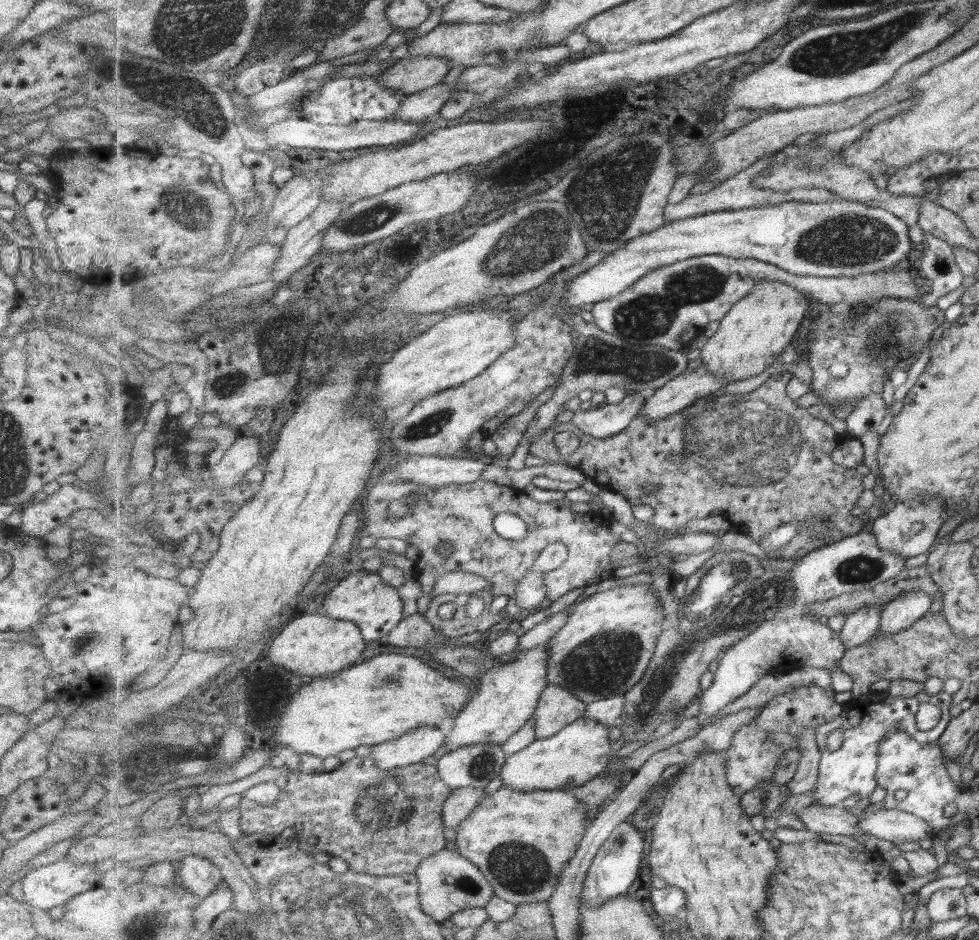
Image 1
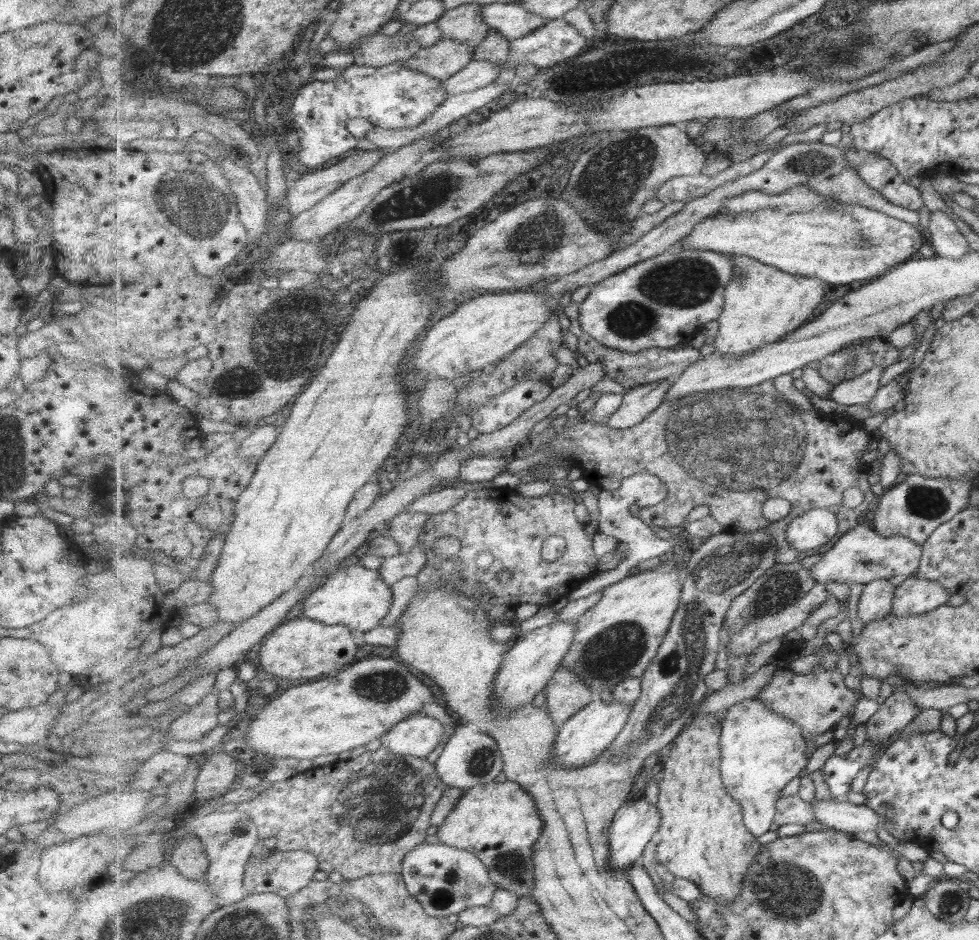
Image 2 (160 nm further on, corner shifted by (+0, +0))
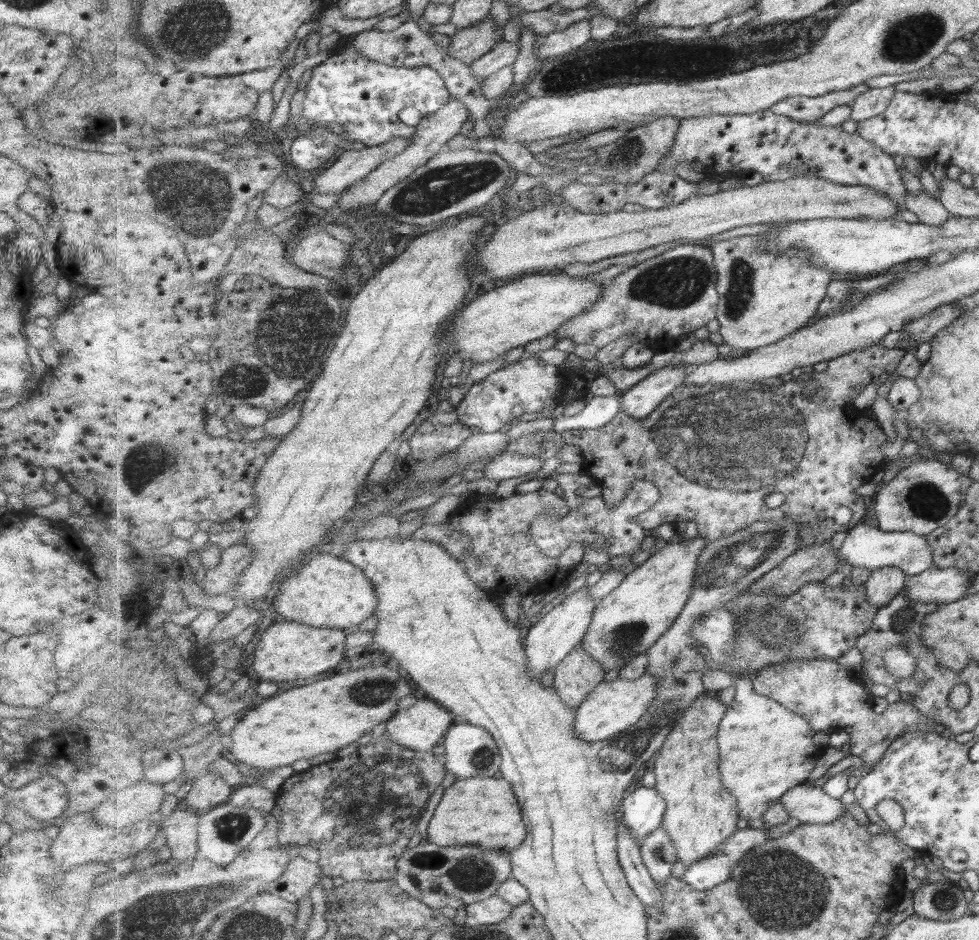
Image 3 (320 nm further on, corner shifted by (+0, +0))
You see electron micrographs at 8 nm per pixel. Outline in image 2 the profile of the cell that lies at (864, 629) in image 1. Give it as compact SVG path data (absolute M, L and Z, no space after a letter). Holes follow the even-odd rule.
M891 579L877 580L864 586L857 606L857 617L861 620L862 628L892 614L895 590Z

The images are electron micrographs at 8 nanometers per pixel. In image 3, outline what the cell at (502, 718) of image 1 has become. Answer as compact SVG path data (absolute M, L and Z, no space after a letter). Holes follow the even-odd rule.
M582 587L566 596L564 600L555 605L536 624L529 627L528 635L523 639L525 644L525 656L527 656L530 675L539 679L543 672L555 669L559 663L567 659L579 644L582 644L590 631L590 624L594 616L596 600L589 595L589 587Z

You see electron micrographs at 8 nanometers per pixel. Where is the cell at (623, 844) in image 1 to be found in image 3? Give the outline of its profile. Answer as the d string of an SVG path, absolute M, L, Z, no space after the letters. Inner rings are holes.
M642 786L622 801L621 820L634 832L637 844L664 822L666 801L654 788Z

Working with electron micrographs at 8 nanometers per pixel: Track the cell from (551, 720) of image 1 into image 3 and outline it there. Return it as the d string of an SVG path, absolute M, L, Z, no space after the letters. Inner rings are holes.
M579 644L567 659L555 668L553 687L575 711L590 692L602 682L605 673L602 664L595 662Z

